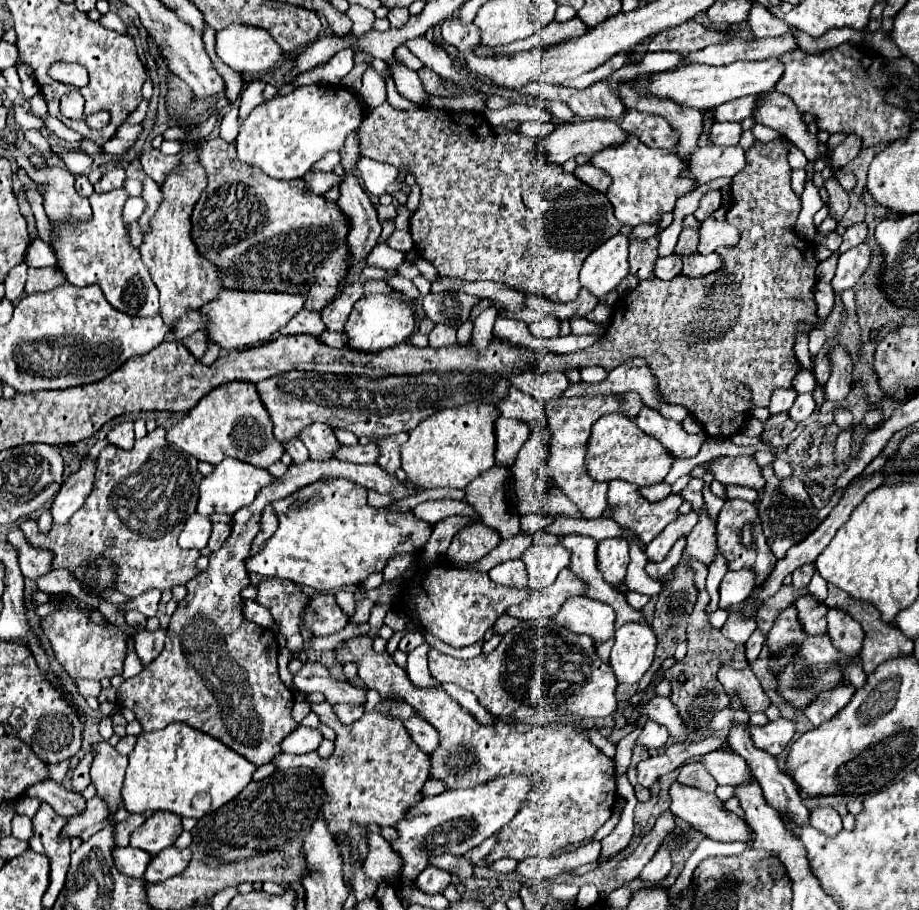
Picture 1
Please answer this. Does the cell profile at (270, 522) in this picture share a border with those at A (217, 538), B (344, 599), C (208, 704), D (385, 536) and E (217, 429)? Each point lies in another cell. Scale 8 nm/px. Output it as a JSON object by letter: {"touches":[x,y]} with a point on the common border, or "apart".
{"A":"apart","B":"apart","C":{"touches":[259,527]},"D":{"touches":[271,534]},"E":"apart"}

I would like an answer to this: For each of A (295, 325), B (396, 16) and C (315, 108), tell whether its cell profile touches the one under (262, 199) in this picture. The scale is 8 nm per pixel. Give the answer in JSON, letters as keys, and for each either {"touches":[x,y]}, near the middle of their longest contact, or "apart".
{"A":{"touches":[311,310]},"B":"apart","C":{"touches":[261,168]}}

